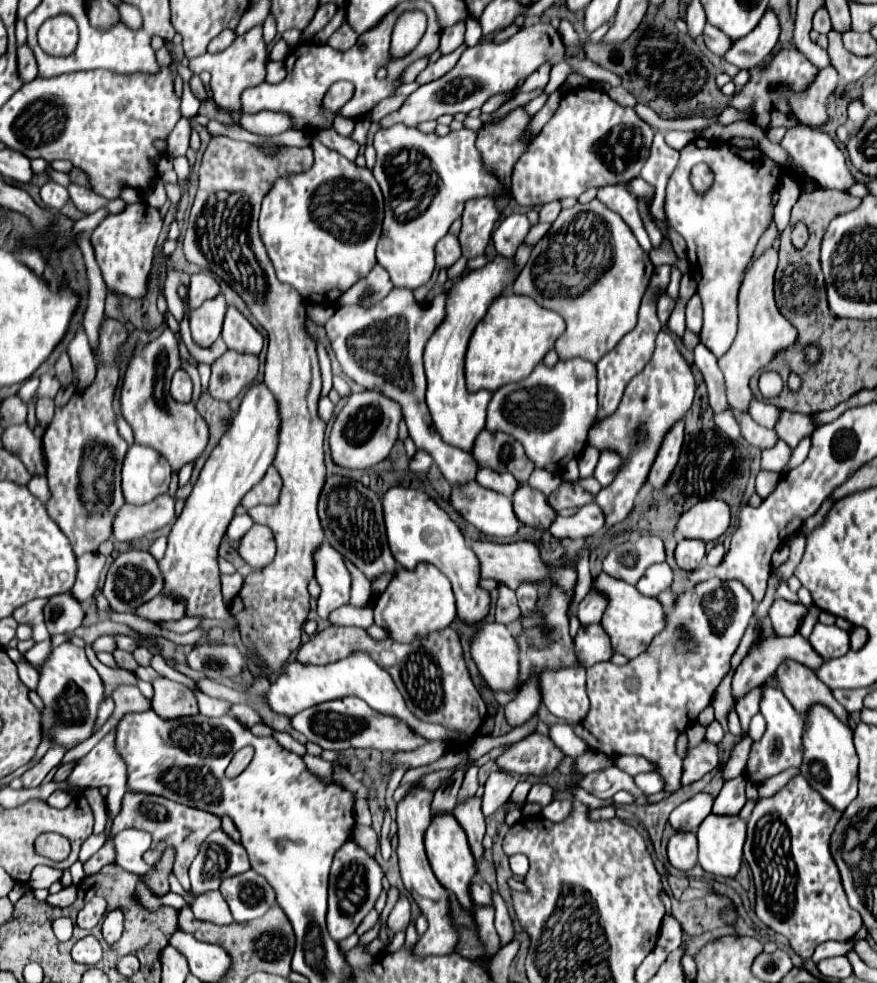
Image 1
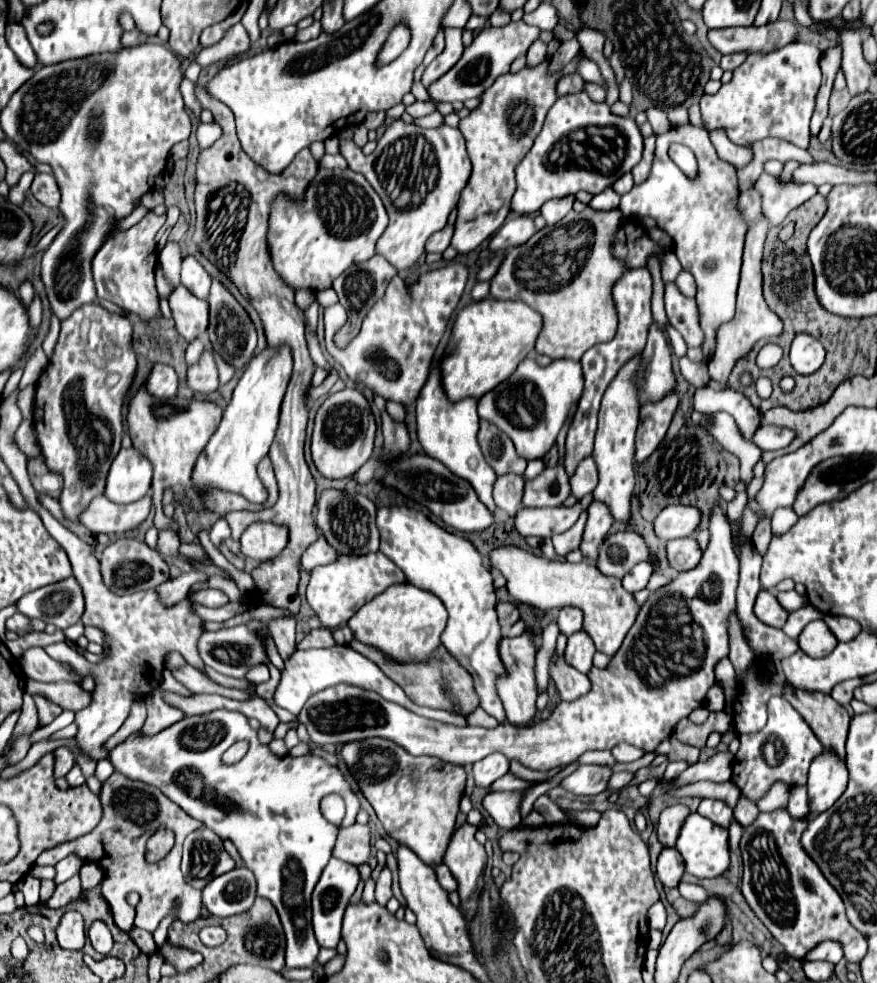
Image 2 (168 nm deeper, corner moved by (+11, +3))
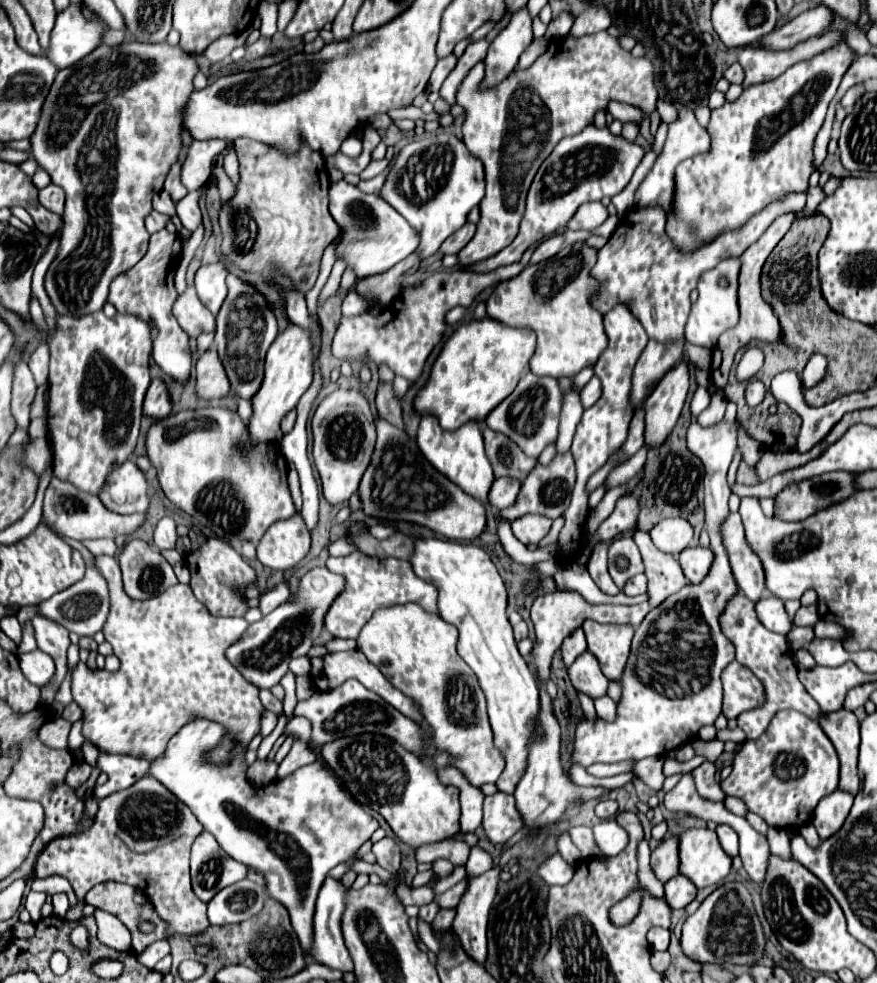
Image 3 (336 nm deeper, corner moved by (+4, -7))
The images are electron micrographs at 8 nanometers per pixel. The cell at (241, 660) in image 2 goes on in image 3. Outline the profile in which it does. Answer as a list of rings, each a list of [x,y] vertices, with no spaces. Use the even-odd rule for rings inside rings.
[[[326,566],[312,568],[300,578],[298,592],[292,600],[286,600],[280,604],[274,612],[264,616],[262,620],[254,622],[240,642],[228,648],[228,660],[250,680],[256,682],[260,688],[272,688],[276,686],[282,676],[288,672],[288,664],[292,660],[292,648],[294,656],[306,656],[308,650],[316,644],[324,630],[324,616],[332,602],[340,596],[344,590],[346,580],[340,574],[330,572]]]

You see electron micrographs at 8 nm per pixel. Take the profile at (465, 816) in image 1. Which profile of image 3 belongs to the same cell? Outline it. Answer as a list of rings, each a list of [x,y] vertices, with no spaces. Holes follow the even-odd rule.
[[[488,870],[482,876],[468,878],[470,886],[458,904],[456,920],[452,926],[460,938],[464,952],[478,964],[484,964],[488,956],[488,938],[486,938],[488,914],[492,900],[496,896],[498,874],[500,870]]]

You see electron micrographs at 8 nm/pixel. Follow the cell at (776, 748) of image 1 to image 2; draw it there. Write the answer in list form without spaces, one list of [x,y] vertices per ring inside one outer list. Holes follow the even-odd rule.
[[[773,696],[769,700],[767,712],[769,720],[761,732],[739,736],[741,748],[733,760],[731,780],[749,800],[759,800],[775,780],[787,782],[789,786],[805,784],[809,760],[823,752],[823,744],[817,740],[817,736],[813,736],[809,724],[805,724],[801,714],[797,714],[797,710],[791,708],[781,696]]]

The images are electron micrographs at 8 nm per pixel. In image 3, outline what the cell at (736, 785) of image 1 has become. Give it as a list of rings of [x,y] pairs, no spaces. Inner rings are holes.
[[[720,824],[720,826],[716,828],[716,834],[718,834],[718,840],[720,840],[724,852],[726,852],[730,858],[734,858],[734,856],[738,854],[738,834],[736,834],[730,826],[724,826],[724,824]]]

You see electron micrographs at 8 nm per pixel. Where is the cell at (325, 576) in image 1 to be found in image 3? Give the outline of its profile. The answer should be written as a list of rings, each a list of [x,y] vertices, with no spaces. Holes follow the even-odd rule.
[[[354,552],[344,558],[328,558],[326,566],[336,572],[344,574],[348,578],[348,586],[340,598],[332,604],[332,610],[328,610],[326,618],[326,630],[332,632],[336,638],[358,638],[362,626],[372,618],[372,614],[380,608],[396,606],[396,604],[408,604],[414,602],[422,606],[424,610],[438,614],[438,590],[430,582],[418,578],[412,570],[412,564],[408,560],[398,560],[398,558],[372,558],[362,552]]]

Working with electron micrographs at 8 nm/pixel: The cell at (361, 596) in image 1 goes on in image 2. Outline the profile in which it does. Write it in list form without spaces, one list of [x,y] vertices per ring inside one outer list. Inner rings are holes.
[[[319,536],[309,550],[305,550],[303,558],[301,558],[301,566],[307,574],[311,574],[311,570],[315,566],[321,566],[321,564],[331,564],[337,559],[338,553],[336,550],[333,550],[327,540],[323,536]]]

